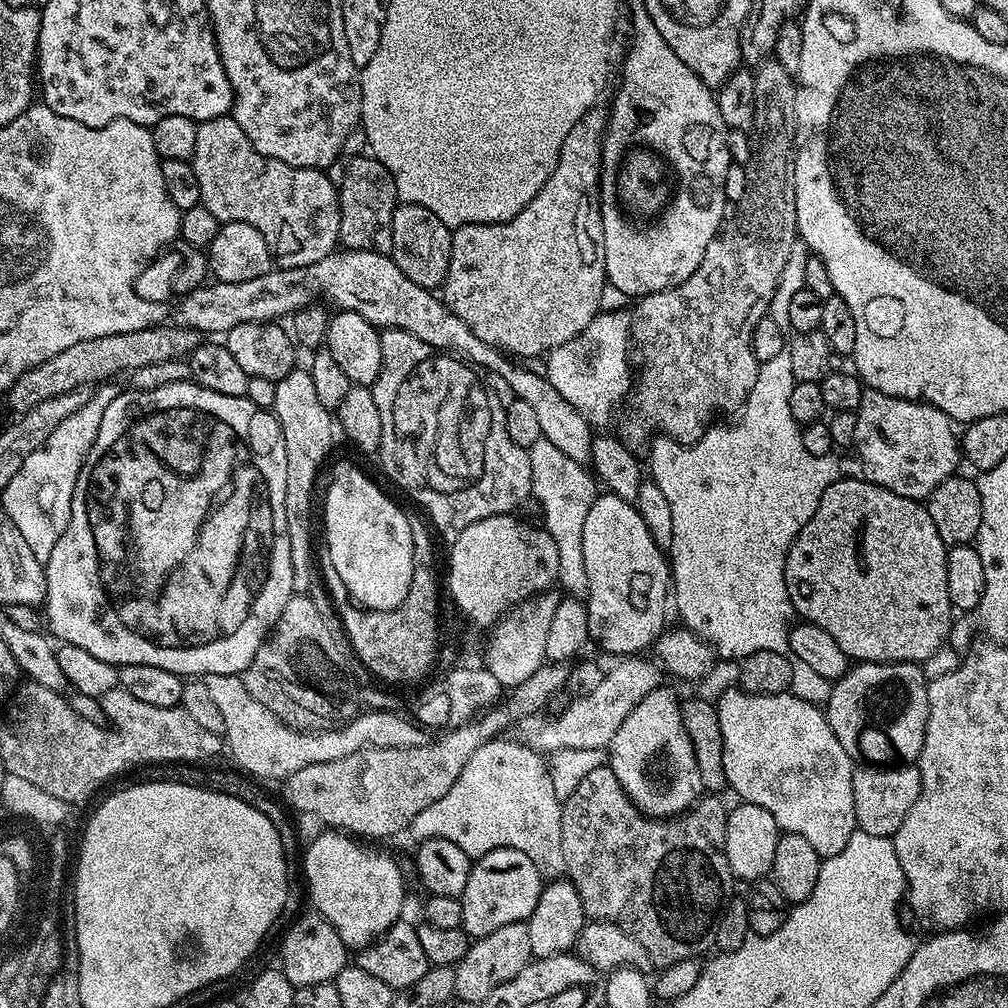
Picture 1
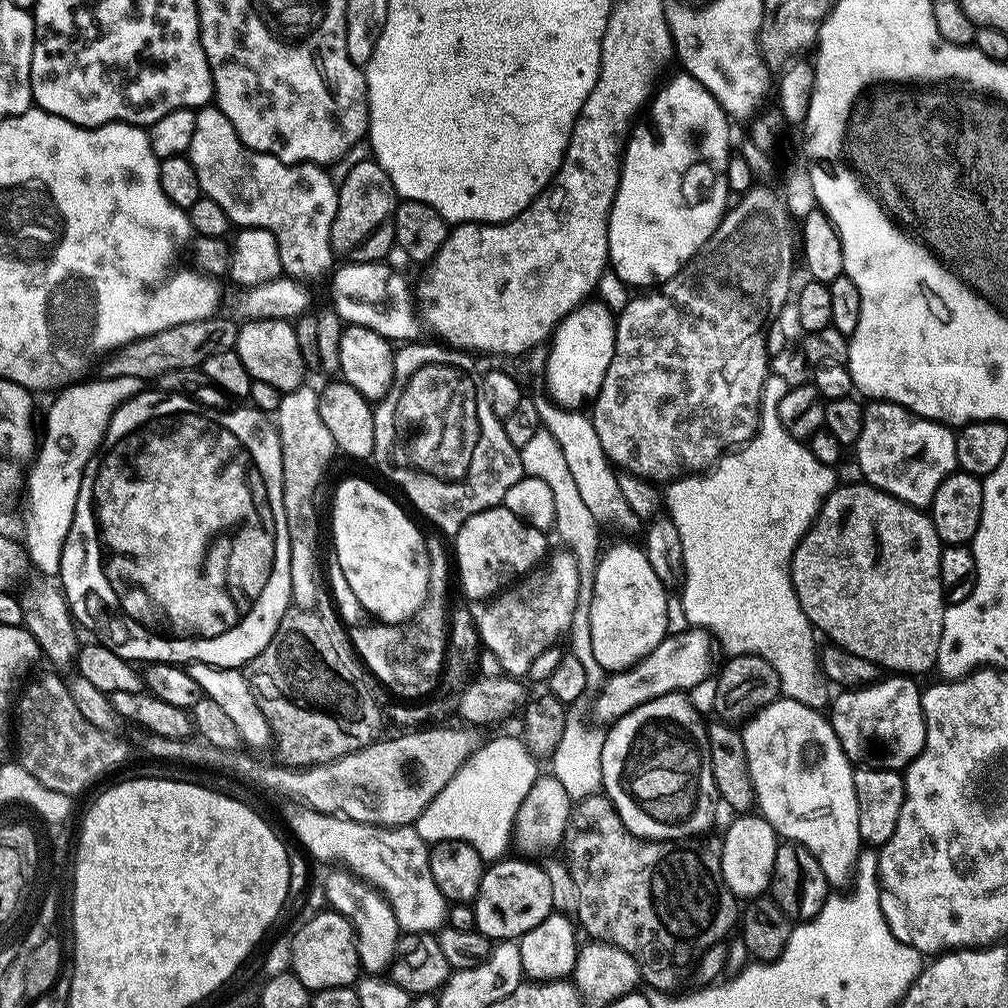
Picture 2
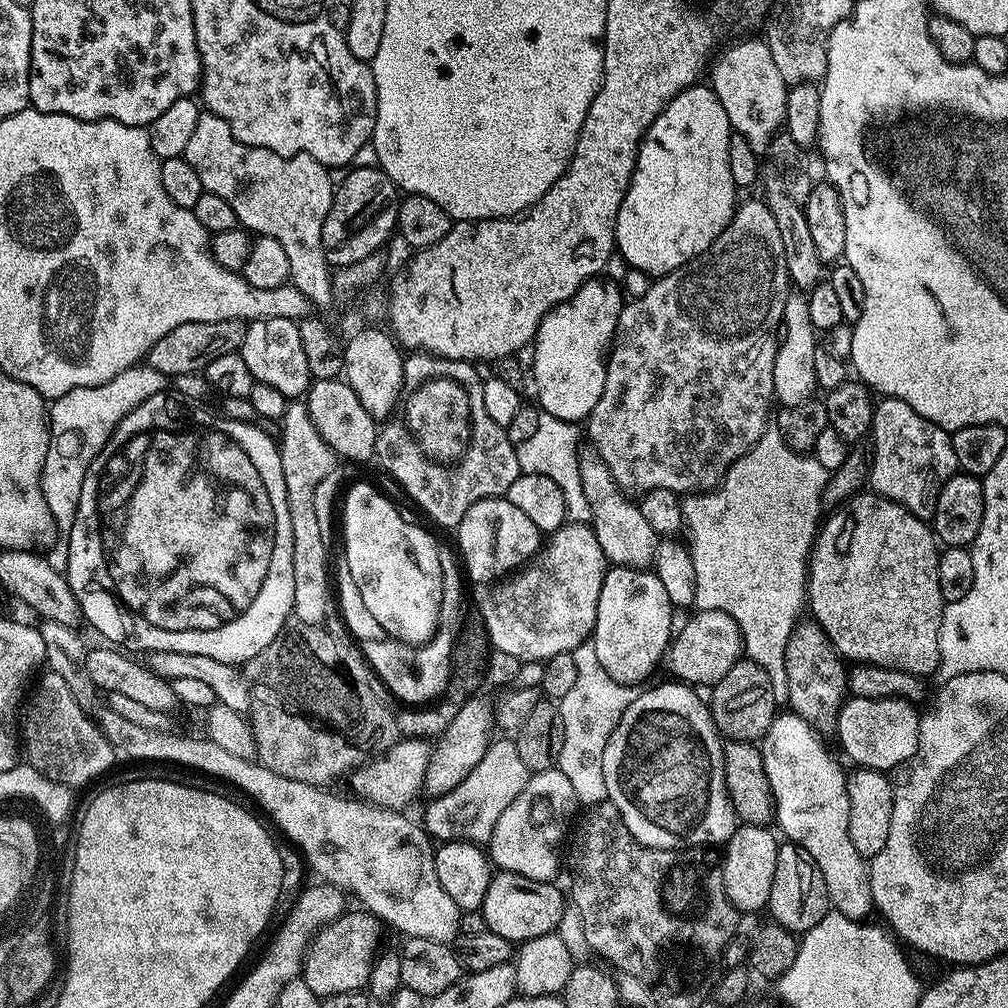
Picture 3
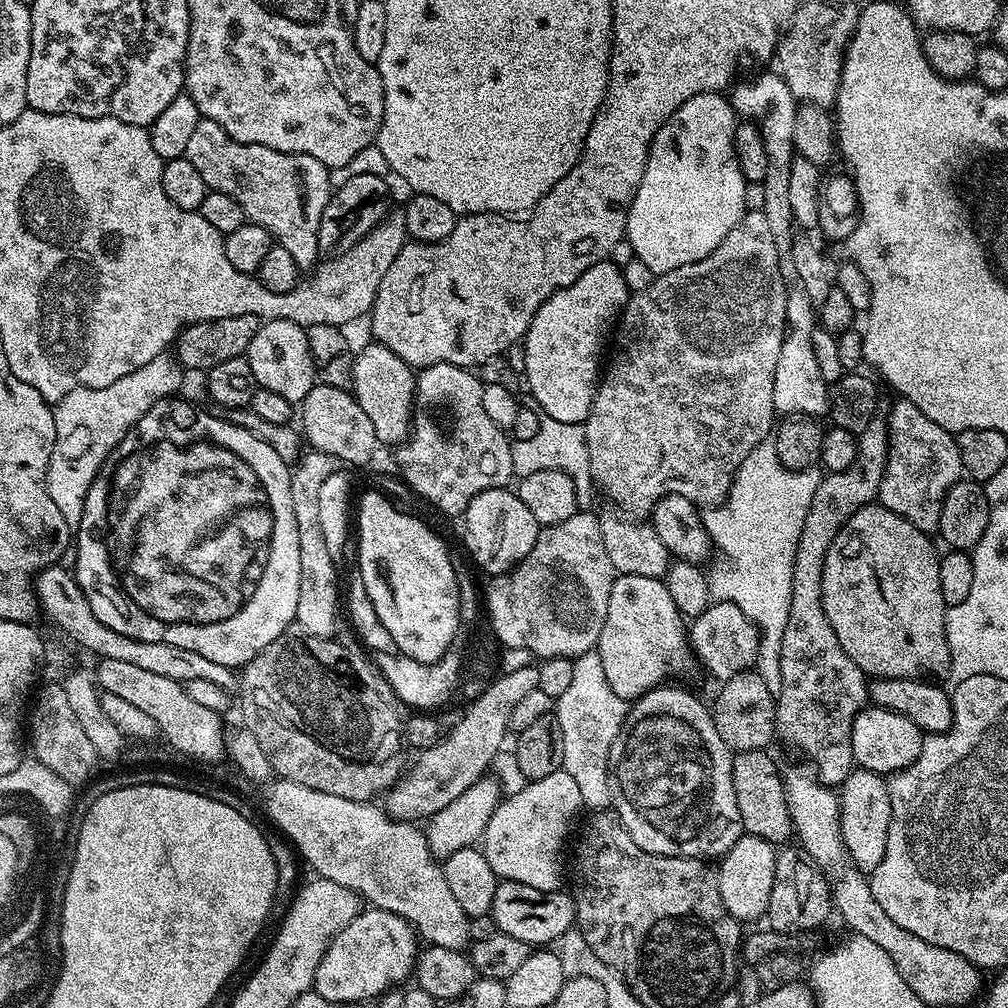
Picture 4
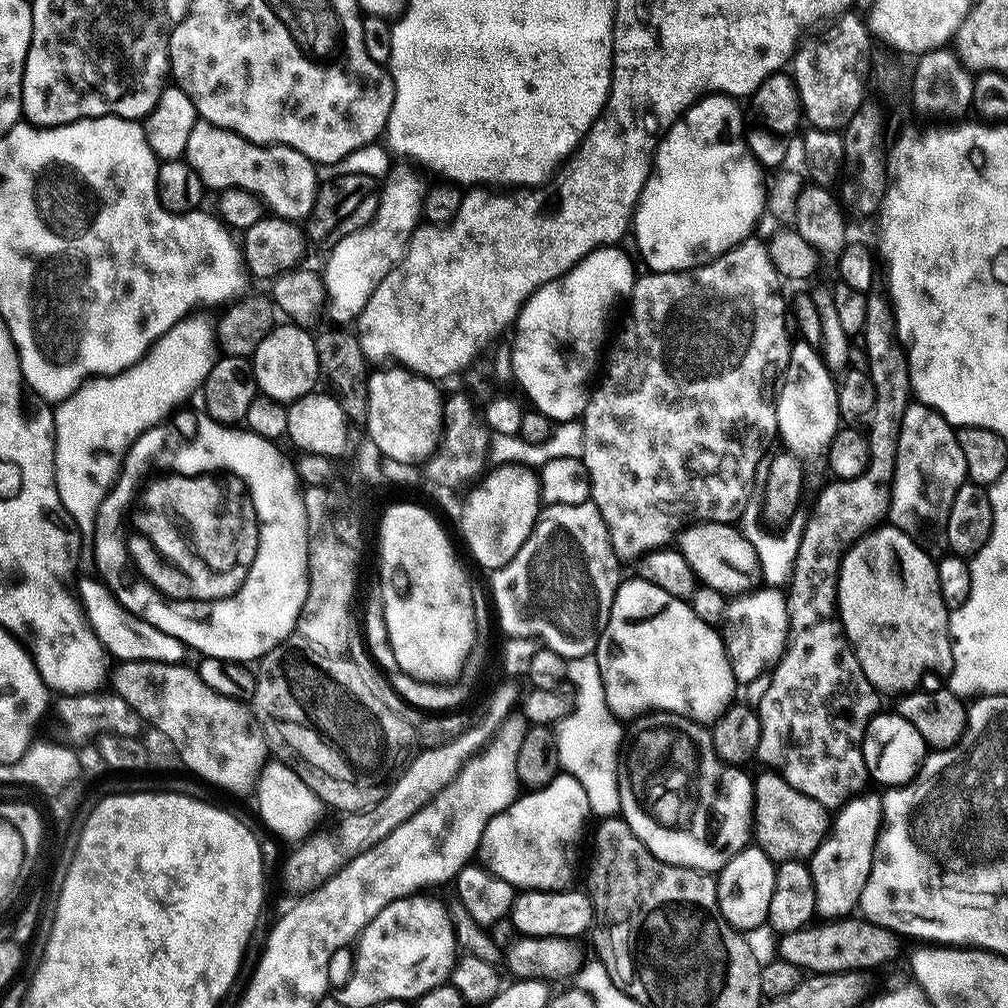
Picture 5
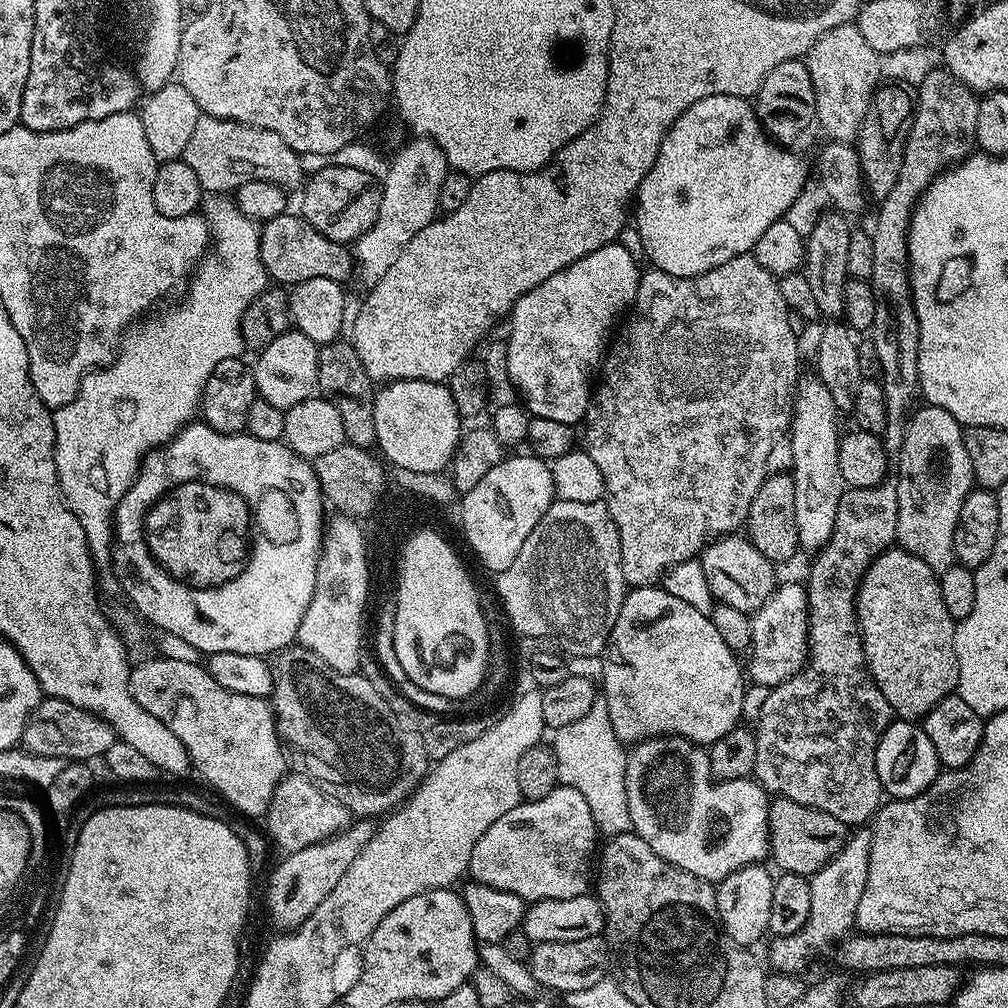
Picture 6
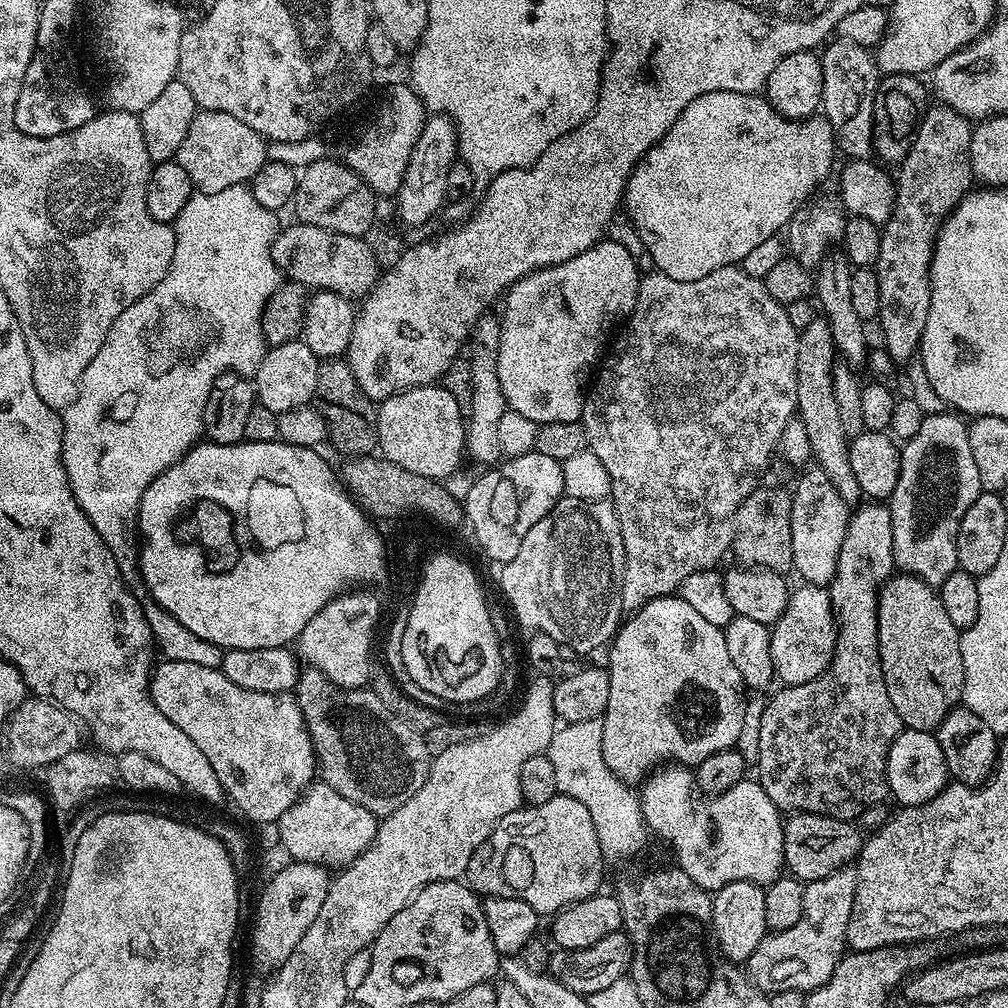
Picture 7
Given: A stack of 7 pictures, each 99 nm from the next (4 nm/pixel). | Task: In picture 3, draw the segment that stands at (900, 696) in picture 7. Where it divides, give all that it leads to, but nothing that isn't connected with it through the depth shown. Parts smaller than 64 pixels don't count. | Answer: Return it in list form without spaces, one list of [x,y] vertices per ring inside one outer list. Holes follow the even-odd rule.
[[[861,490],[854,496],[848,497],[835,509],[832,517],[823,521],[817,531],[816,540],[812,543],[812,551],[808,554],[808,583],[806,585],[806,604],[812,608],[811,619],[820,625],[820,629],[828,636],[828,641],[840,653],[845,661],[857,664],[873,664],[886,666],[890,670],[902,670],[906,674],[914,674],[921,678],[935,673],[940,666],[940,651],[938,650],[938,634],[944,617],[945,602],[942,590],[938,586],[938,562],[941,549],[938,547],[935,532],[925,521],[919,520],[910,510],[906,510],[898,502],[888,500],[885,496],[871,490]]]

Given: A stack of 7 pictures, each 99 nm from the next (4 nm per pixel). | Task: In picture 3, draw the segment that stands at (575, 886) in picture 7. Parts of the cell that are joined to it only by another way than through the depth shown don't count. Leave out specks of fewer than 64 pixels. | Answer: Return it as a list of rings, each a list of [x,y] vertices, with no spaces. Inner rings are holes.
[[[559,767],[531,773],[523,781],[520,793],[505,804],[502,814],[491,825],[491,863],[497,869],[522,874],[531,880],[555,881],[560,864],[562,868],[560,843],[563,840],[565,843],[569,831],[568,819],[577,815],[576,808],[578,809],[578,801],[574,786],[570,786],[570,778],[566,778]]]

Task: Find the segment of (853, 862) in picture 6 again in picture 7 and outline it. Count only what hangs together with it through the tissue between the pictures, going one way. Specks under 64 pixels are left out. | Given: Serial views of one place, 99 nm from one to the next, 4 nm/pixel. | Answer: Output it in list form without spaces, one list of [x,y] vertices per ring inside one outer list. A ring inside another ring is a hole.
[[[839,868],[821,880],[804,884],[804,913],[790,930],[765,935],[764,941],[750,954],[746,975],[761,992],[773,994],[784,989],[812,992],[834,974],[841,956],[846,952],[848,922],[856,893],[856,868]]]

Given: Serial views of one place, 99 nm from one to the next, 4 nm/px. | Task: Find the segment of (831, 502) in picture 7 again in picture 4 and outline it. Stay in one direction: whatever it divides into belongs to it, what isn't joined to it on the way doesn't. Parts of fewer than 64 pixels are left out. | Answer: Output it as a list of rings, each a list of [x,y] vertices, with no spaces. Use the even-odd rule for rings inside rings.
[[[772,70],[754,77],[753,80],[744,80],[738,84],[730,92],[732,109],[737,117],[745,121],[758,122],[760,137],[766,150],[768,165],[766,178],[762,181],[762,189],[764,188],[762,211],[766,222],[770,222],[770,230],[776,239],[780,269],[786,286],[786,331],[782,350],[778,350],[778,366],[774,370],[774,406],[780,414],[820,418],[828,411],[830,385],[822,378],[822,373],[818,371],[818,362],[814,359],[812,334],[818,327],[818,308],[806,295],[806,289],[802,287],[802,278],[798,278],[798,270],[794,270],[792,257],[794,221],[790,210],[790,166],[796,151],[794,114],[798,101],[790,86],[786,86],[784,79]]]

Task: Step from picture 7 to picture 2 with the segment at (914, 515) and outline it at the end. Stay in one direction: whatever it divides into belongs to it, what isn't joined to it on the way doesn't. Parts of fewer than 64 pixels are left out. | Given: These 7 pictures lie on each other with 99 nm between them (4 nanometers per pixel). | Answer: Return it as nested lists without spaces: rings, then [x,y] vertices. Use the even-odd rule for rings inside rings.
[[[887,400],[865,407],[862,434],[854,452],[854,463],[862,470],[867,483],[921,510],[931,505],[938,486],[958,468],[956,437],[949,425],[916,416],[909,408],[889,404]]]

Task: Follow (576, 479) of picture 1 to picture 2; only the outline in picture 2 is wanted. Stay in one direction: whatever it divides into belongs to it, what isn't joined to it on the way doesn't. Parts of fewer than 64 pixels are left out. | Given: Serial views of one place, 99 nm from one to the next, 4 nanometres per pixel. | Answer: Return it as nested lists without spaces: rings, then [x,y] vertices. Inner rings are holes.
[[[543,430],[534,434],[534,438],[519,448],[520,461],[525,473],[534,478],[546,482],[554,494],[554,532],[560,535],[560,540],[572,551],[571,563],[576,565],[578,576],[578,602],[574,602],[574,618],[570,629],[572,636],[572,648],[570,654],[582,662],[582,666],[588,675],[589,681],[600,682],[605,679],[606,673],[602,666],[598,666],[598,658],[594,658],[594,646],[590,646],[590,602],[594,598],[594,574],[598,559],[598,547],[596,548],[596,528],[598,522],[594,514],[582,502],[582,494],[578,494],[578,486],[570,475],[570,469],[566,466],[566,458],[562,458],[562,446],[554,442],[554,438]]]

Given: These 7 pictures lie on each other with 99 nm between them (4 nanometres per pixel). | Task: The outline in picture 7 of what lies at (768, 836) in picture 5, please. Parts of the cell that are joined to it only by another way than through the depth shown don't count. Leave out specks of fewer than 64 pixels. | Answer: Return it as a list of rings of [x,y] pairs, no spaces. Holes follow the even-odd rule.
[[[798,812],[789,815],[784,820],[784,868],[795,879],[801,882],[809,880],[821,880],[830,874],[834,874],[839,868],[849,867],[859,857],[863,848],[865,837],[860,836],[861,829],[847,824],[847,819],[839,816],[819,816],[813,812]]]

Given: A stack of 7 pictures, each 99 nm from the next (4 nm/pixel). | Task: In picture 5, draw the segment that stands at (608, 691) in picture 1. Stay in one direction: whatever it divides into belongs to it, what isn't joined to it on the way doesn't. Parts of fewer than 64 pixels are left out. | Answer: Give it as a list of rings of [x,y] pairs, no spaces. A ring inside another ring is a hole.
[[[774,586],[733,596],[724,605],[722,617],[724,649],[737,685],[747,686],[754,678],[776,667],[788,644],[788,602],[783,591]]]

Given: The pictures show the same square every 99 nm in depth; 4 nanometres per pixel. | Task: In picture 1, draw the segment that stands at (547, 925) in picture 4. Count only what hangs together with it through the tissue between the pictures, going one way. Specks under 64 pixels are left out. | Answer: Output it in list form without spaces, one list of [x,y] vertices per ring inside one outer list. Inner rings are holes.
[[[489,848],[484,856],[475,857],[466,890],[458,897],[462,906],[462,927],[469,937],[494,934],[498,926],[523,924],[534,914],[545,881],[538,866],[513,848]]]

